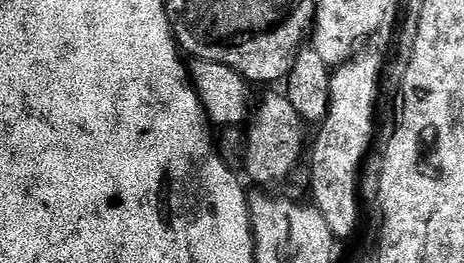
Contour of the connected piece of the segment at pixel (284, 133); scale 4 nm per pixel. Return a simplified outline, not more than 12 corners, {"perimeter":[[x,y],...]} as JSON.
{"perimeter":[[273,91],[245,136],[244,174],[281,183],[306,150],[288,94]]}

